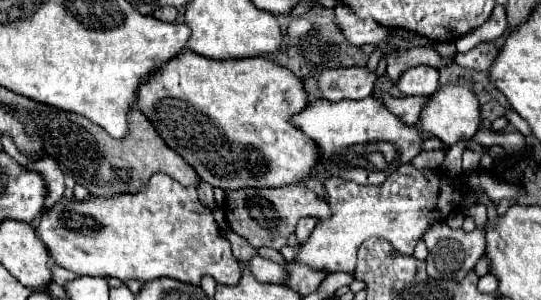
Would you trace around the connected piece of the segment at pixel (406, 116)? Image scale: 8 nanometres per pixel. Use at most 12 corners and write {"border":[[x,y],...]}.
{"border":[[373,89],[385,107],[407,125],[419,123],[427,97],[391,97]]}

